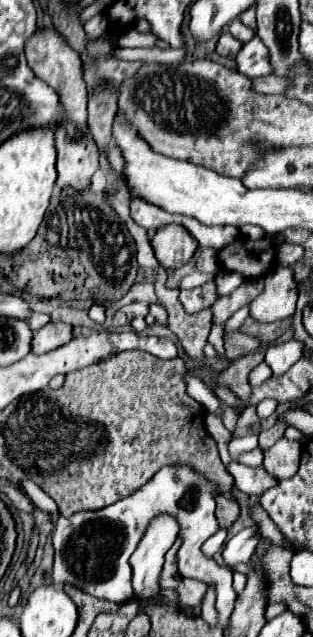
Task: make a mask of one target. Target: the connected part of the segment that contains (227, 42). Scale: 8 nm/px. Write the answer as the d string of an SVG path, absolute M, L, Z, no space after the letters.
M223 31L221 37L219 37L219 41L217 41L217 53L219 53L221 57L235 59L241 47L243 47L243 43L241 43L239 39L235 39L229 31Z

